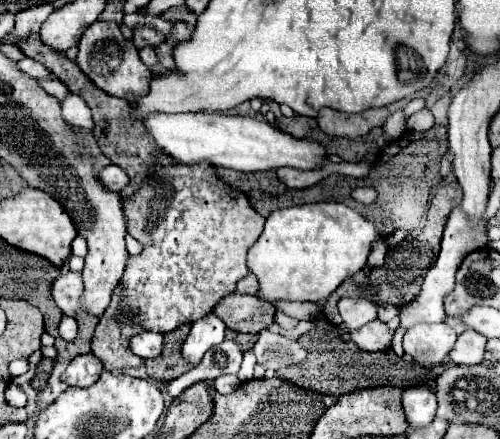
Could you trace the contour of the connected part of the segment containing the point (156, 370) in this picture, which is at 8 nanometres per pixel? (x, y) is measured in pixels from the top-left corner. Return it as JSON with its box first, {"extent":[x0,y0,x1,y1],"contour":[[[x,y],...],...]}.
{"extent":[144,324,194,382],"contour":[[[184,324],[184,326],[176,328],[174,332],[164,334],[164,348],[162,348],[160,356],[144,360],[146,372],[154,382],[174,380],[174,378],[182,376],[184,372],[188,372],[190,368],[194,368],[192,364],[188,364],[182,358],[182,344],[184,344],[188,332],[190,332],[190,324]]]}

